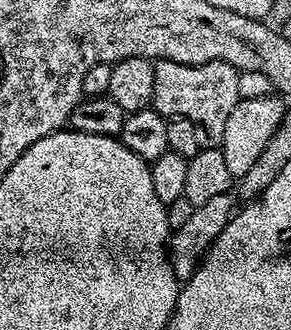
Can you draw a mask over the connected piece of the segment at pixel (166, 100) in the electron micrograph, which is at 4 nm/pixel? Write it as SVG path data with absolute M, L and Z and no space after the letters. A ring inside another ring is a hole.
M173 60L155 61L154 98L151 107L165 118L181 116L200 131L198 142L201 148L219 148L222 134L226 134L226 121L234 106L238 106L240 96L238 80L240 73L226 62L206 62L205 64L183 64Z

